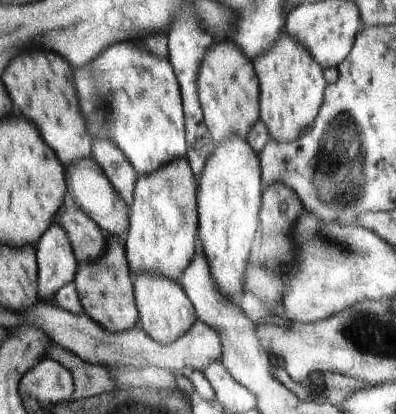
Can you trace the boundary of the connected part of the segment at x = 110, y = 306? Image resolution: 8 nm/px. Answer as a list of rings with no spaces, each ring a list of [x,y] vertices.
[[[111,235],[106,245],[108,247],[105,253],[102,253],[98,260],[80,263],[73,282],[84,314],[98,325],[102,325],[104,329],[112,333],[120,333],[136,326],[138,321],[137,303],[134,303],[136,293],[132,293],[132,279],[130,279],[128,261],[124,257],[124,245],[118,245]]]

